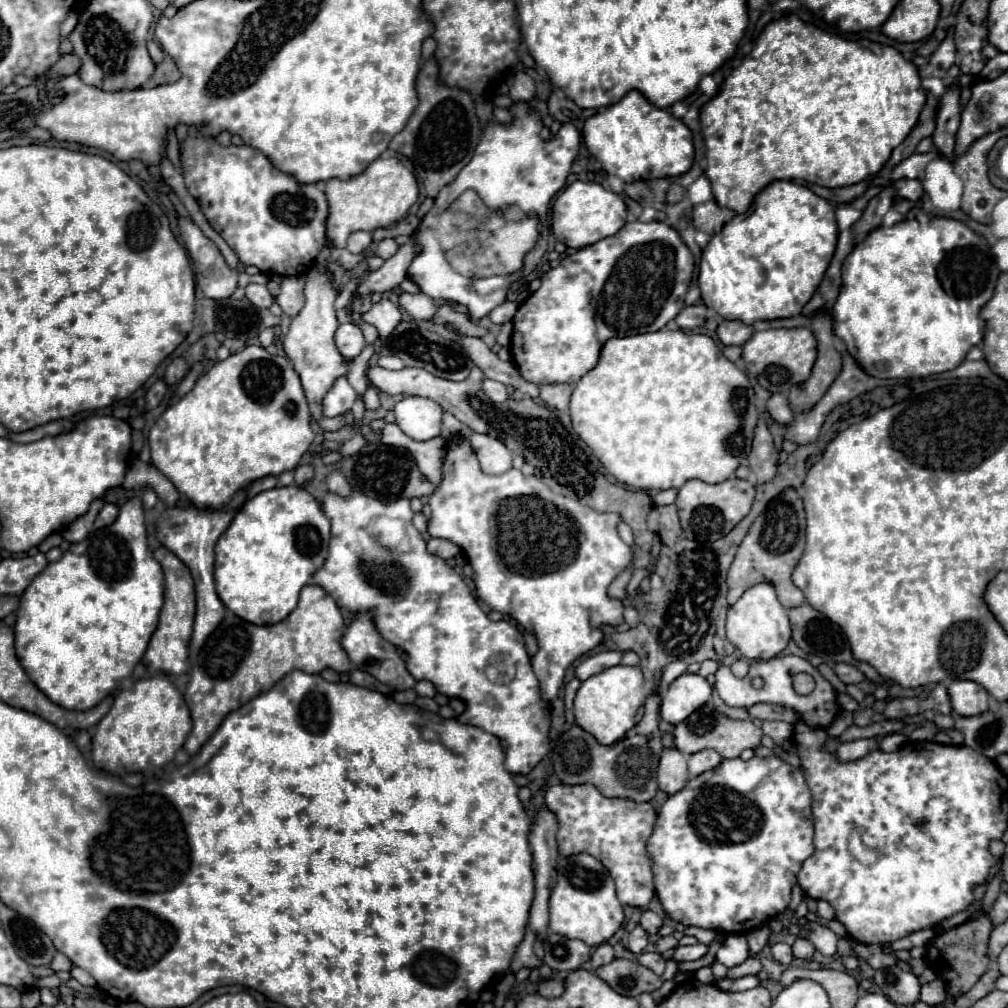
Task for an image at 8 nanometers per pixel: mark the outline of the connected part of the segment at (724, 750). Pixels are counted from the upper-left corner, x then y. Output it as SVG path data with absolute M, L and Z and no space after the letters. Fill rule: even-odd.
M702 705L698 711L694 711L686 721L678 723L674 729L674 743L676 749L680 749L686 755L698 753L702 749L714 749L722 755L722 759L740 757L744 749L756 749L762 739L762 729L756 727L752 721L734 721L726 715L720 715L712 705Z

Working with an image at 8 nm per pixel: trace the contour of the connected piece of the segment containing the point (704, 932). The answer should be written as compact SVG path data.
M686 927L684 929L684 933L686 935L694 936L700 943L704 943L704 945L710 945L710 943L714 943L716 939L718 939L718 933L716 931L712 931L712 929L700 929L700 927Z

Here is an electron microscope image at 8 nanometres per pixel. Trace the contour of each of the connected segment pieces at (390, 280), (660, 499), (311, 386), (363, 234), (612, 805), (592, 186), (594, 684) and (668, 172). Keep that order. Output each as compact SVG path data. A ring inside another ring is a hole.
M410 237L408 243L400 245L398 253L384 261L384 265L378 271L372 271L364 277L364 281L356 289L356 297L366 297L370 293L384 293L392 291L406 279L406 271L410 267L410 259L414 259L418 245Z
M676 489L658 491L658 493L654 495L654 503L656 503L656 505L670 505L670 503L674 503L676 495L678 495L678 491L676 491Z
M312 267L308 271L304 295L306 295L306 305L294 317L290 331L284 337L284 351L288 359L294 363L294 369L302 379L302 387L304 387L312 417L322 417L322 397L326 395L334 379L338 379L338 375L346 375L348 370L348 361L340 355L340 351L334 345L334 333L338 329L334 301L338 293L332 287L328 273L322 273L318 267Z
M356 231L356 233L352 233L352 235L348 237L346 249L348 249L350 253L364 255L364 253L368 253L370 247L372 247L372 233L368 233L368 231Z
M554 785L546 791L546 805L556 813L560 829L558 829L558 851L562 855L576 855L586 851L588 855L594 855L612 875L616 881L616 893L622 905L632 907L646 907L650 899L654 897L654 879L652 879L652 867L650 859L646 859L646 839L650 837L650 831L656 823L656 811L650 803L634 803L630 799L608 799L604 797L594 785Z
M574 181L556 197L552 205L552 233L560 243L572 249L582 249L604 237L610 237L618 233L624 223L626 223L624 199L598 183Z
M624 665L610 667L598 675L592 675L580 685L574 697L576 723L584 731L594 735L598 743L612 745L636 725L634 717L636 717L636 711L644 705L646 695L648 695L648 687L646 687L640 667L624 667Z
M630 91L618 103L586 119L582 135L588 151L602 163L604 171L620 177L626 183L678 177L690 171L694 163L690 129L670 111L654 107L638 91Z

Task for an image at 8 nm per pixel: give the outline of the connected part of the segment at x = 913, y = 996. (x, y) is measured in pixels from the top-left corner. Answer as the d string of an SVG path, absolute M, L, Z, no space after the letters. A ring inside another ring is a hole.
M898 965L878 969L874 973L874 983L896 1005L914 1005L920 997L920 983L916 975L900 969Z

